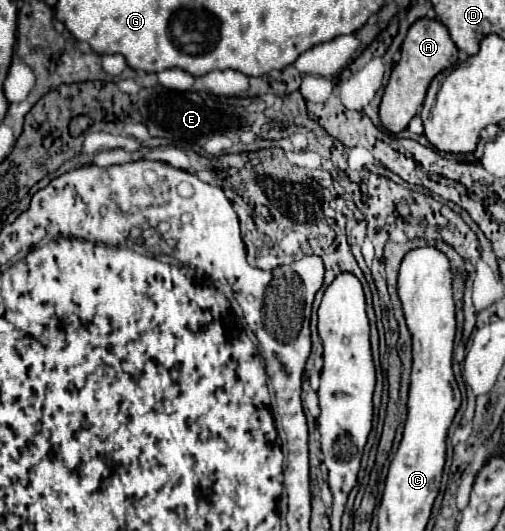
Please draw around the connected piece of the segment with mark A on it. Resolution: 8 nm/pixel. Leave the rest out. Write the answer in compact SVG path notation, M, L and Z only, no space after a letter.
M419 19L417 23L413 23L401 45L401 59L393 67L391 79L385 87L379 105L379 117L383 127L391 133L401 133L407 127L407 123L419 113L433 77L441 73L445 67L455 65L457 65L457 47L451 41L445 25L435 19Z

